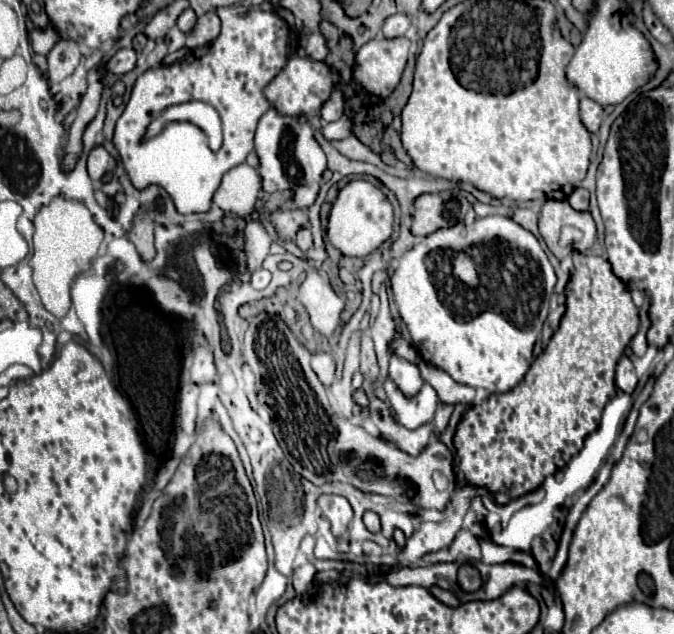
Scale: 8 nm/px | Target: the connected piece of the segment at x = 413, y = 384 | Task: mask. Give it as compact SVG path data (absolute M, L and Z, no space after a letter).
M396 355L390 357L390 373L388 373L388 377L390 377L392 381L396 381L398 389L400 389L406 397L416 395L416 393L420 391L422 383L424 383L424 379L420 377L418 367L416 367L414 363L406 361L406 359L396 357Z

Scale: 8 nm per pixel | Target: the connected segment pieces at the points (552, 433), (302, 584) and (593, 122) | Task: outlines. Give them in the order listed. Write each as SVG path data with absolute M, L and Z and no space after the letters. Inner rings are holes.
M576 251L572 253L572 259L574 273L566 287L566 313L544 353L534 359L520 385L506 393L494 393L480 405L468 407L456 425L452 437L456 449L454 473L462 471L466 485L484 487L490 493L504 493L510 499L536 491L548 475L566 467L566 463L580 451L590 431L596 431L604 405L616 395L614 367L638 331L638 309L632 303L630 291L612 273L606 259L594 255L584 257Z
M304 563L298 569L294 569L294 577L292 577L292 585L296 589L298 595L302 595L306 591L306 587L314 581L318 569L312 563Z
M582 97L580 99L580 117L582 117L582 123L584 127L590 131L590 133L596 133L600 129L600 123L602 123L602 117L604 117L604 109L588 99L588 97Z

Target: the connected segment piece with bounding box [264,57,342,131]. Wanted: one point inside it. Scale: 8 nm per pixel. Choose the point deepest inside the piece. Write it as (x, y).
(301, 88)

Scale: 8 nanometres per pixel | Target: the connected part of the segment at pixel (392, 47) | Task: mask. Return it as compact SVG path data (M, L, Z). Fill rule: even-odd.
M378 37L368 41L356 55L354 77L366 91L372 93L374 99L388 97L400 83L408 59L408 49L410 39L406 37Z

